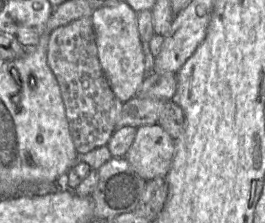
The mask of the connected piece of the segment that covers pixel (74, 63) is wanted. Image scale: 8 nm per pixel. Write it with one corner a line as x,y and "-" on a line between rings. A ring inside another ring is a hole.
84,16
52,31
47,63
55,75
78,154
107,145
116,128
123,103
116,97
102,71
91,16

